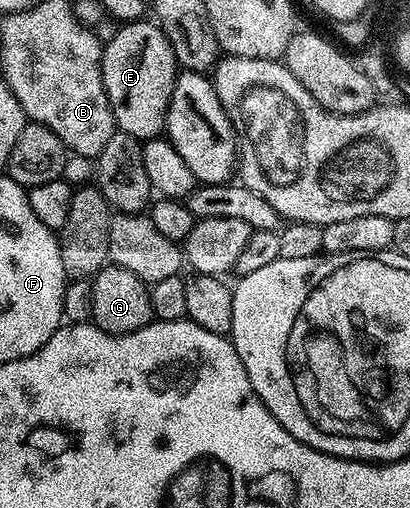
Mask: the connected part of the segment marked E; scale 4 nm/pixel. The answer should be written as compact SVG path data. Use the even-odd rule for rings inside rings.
M139 19L128 21L117 26L118 30L102 47L102 82L110 110L114 116L114 124L129 137L138 138L139 142L149 141L157 137L166 128L166 108L170 102L170 91L180 72L180 66L174 57L172 43L164 35L164 31L153 20Z

